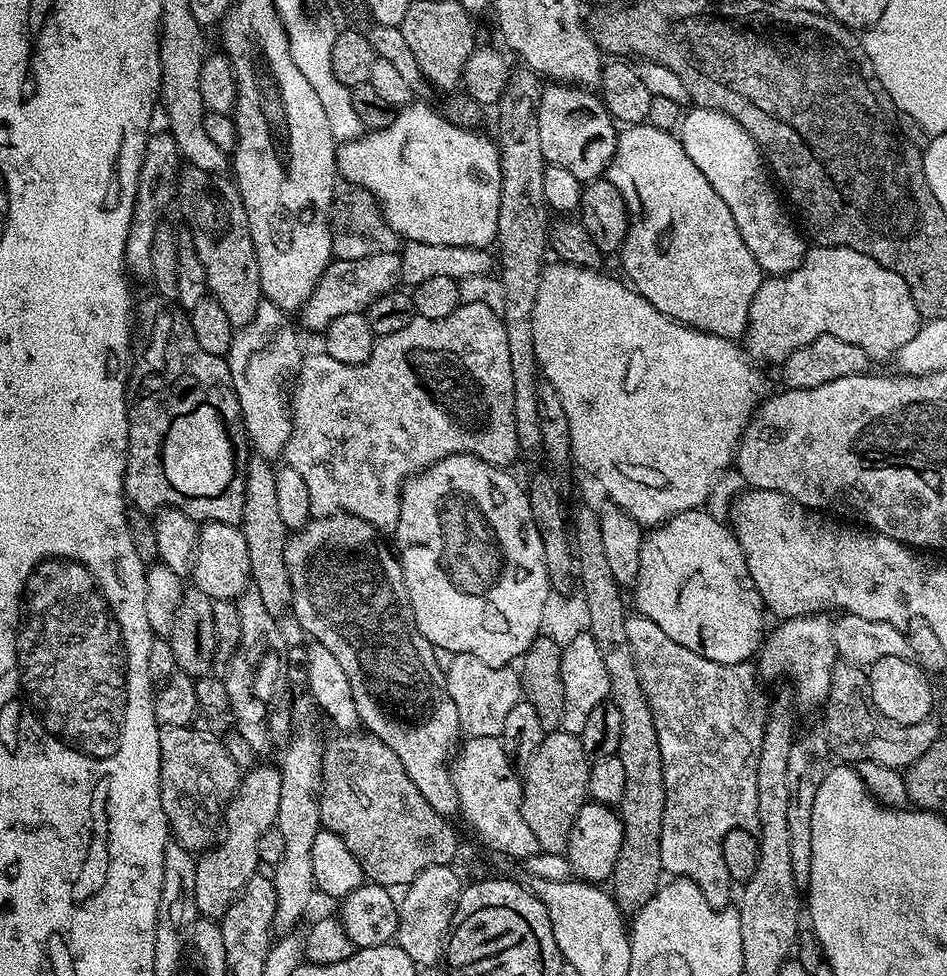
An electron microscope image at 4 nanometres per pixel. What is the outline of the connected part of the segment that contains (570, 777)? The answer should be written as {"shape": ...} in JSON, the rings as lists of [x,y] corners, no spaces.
{"shape":[[[563,730],[547,733],[523,765],[522,818],[530,826],[534,838],[538,838],[540,852],[564,854],[568,850],[570,830],[578,810],[589,799],[588,766],[590,758],[584,753],[579,736]]]}

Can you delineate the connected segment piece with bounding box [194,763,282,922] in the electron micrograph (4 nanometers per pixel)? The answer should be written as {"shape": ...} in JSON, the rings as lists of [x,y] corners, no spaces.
{"shape":[[[257,763],[243,773],[238,790],[224,809],[222,839],[197,859],[194,874],[196,911],[205,920],[219,921],[242,894],[246,882],[261,867],[258,842],[266,830],[276,827],[278,802],[282,799],[279,767]]]}

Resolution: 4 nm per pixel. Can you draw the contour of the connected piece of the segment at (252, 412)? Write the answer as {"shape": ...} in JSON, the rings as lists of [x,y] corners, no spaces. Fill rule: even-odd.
{"shape":[[[261,299],[252,321],[233,335],[226,357],[234,394],[238,394],[238,406],[242,410],[244,430],[248,433],[248,443],[255,455],[265,456],[270,461],[275,461],[283,453],[288,439],[292,437],[290,400],[286,395],[284,379],[288,375],[289,379],[302,363],[297,325],[288,320],[291,320],[289,313],[274,306],[274,302]]]}

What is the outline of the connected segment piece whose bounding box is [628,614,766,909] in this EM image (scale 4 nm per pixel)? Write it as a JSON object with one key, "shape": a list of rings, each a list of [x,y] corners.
{"shape":[[[639,614],[629,615],[628,633],[638,682],[642,682],[646,702],[650,702],[654,730],[658,732],[658,750],[662,754],[666,806],[662,814],[660,867],[669,877],[693,880],[712,908],[729,907],[728,887],[733,887],[734,882],[722,859],[722,838],[726,838],[730,830],[741,828],[756,832],[760,826],[758,756],[764,737],[766,696],[764,700],[757,669],[748,662],[719,664],[710,658],[702,658],[702,654],[694,654],[694,650],[686,650],[686,646],[678,646],[678,642],[674,642],[674,638],[666,635],[655,622]]]}

